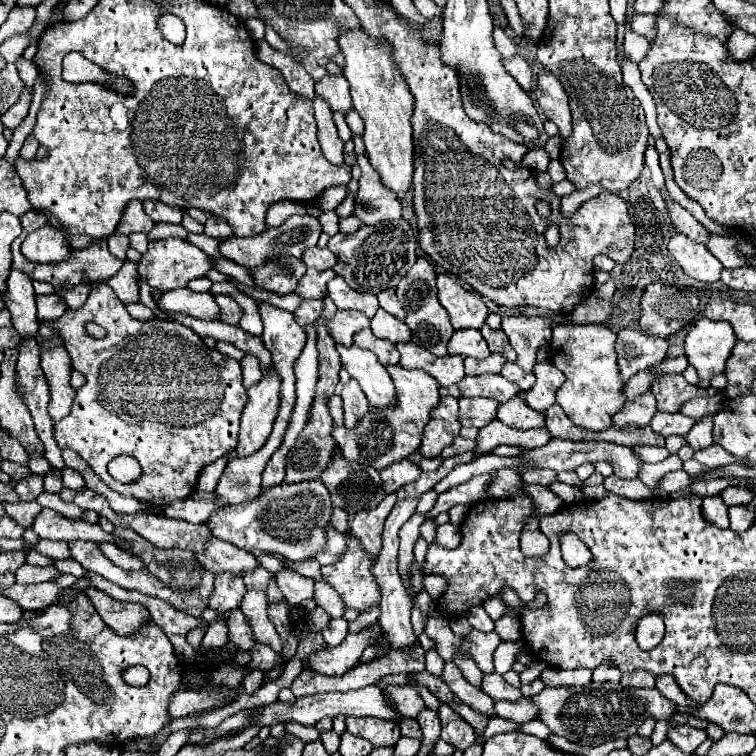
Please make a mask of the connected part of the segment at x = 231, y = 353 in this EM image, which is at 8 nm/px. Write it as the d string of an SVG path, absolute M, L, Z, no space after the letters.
M217 342L215 348L217 348L221 354L225 354L225 356L229 356L229 358L235 358L235 360L241 360L241 358L245 356L243 350L239 350L237 346L233 346L233 344L229 344L229 342Z

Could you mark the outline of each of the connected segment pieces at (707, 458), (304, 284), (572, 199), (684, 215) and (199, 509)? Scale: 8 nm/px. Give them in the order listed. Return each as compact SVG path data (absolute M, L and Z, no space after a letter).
M713 444L713 448L705 448L701 452L695 452L693 456L697 462L709 466L709 468L719 468L719 466L727 466L727 464L741 464L741 466L751 466L749 460L739 460L733 454L725 452L719 444Z
M309 268L303 278L299 280L295 294L299 294L303 300L315 300L327 296L327 282L335 278L333 270L315 270Z
M591 186L591 188L587 188L587 190L579 192L579 194L569 194L569 196L561 198L561 208L559 208L561 216L563 216L563 218L573 216L581 204L585 204L585 202L591 200L591 198L595 198L595 196L601 194L601 192L603 192L603 188L599 188L599 186Z
M661 188L659 194L661 194L661 198L663 198L665 204L667 204L667 212L669 212L669 218L671 218L671 224L673 224L675 232L685 234L685 236L689 236L691 240L705 244L707 238L709 238L707 228L701 226L685 208L681 208L677 202L673 202L673 198L667 194L665 188Z
M187 498L187 500L177 500L175 504L169 504L165 508L165 516L185 520L191 524L201 524L217 508L219 508L219 502L217 504L215 502L193 502L191 498Z

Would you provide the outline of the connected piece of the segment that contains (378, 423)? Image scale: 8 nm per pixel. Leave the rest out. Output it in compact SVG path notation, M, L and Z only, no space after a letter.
M399 364L387 366L387 372L393 378L397 402L391 408L371 408L369 414L365 414L355 428L345 426L334 427L331 436L337 442L341 454L347 460L355 460L359 464L367 464L377 468L379 472L385 470L389 464L399 462L413 454L423 436L423 428L427 426L431 408L439 402L439 386L435 384L435 378L429 376L423 370L407 370Z

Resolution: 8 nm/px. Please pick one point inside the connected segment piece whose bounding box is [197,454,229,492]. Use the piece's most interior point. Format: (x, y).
(208, 479)

